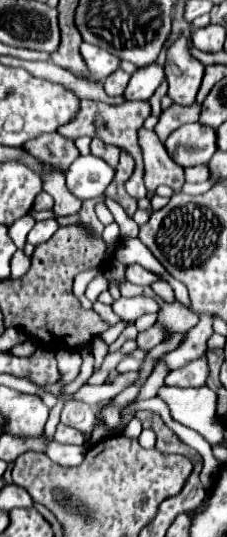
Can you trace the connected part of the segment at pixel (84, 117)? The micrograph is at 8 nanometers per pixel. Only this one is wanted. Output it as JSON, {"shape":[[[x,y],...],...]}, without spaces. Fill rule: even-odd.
{"shape":[[[84,99],[80,103],[80,113],[74,121],[70,121],[68,125],[60,127],[58,133],[66,139],[72,139],[76,141],[78,137],[98,137],[102,141],[106,141],[108,145],[114,145],[118,149],[126,149],[126,153],[132,155],[132,159],[136,161],[136,169],[132,173],[132,177],[126,181],[126,191],[136,197],[136,199],[142,199],[146,197],[146,187],[144,187],[144,181],[142,181],[142,175],[144,175],[144,167],[142,167],[142,153],[140,153],[140,147],[138,147],[138,141],[136,141],[136,133],[138,129],[142,127],[144,119],[150,117],[150,103],[148,101],[134,101],[134,103],[122,103],[122,105],[108,105],[108,103],[102,103],[102,101],[88,101]]]}

